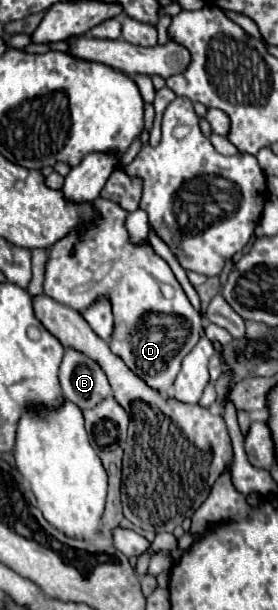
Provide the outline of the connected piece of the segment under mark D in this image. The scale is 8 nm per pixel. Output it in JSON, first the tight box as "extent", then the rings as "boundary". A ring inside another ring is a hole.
{"extent":[43,198,201,394],"boundary":[[[103,198],[95,200],[93,204],[101,212],[99,226],[89,228],[83,238],[69,234],[49,250],[49,260],[45,268],[45,284],[43,284],[45,294],[79,312],[85,310],[89,304],[93,304],[99,296],[109,296],[113,304],[113,316],[115,316],[111,352],[119,356],[129,366],[129,370],[133,370],[149,388],[157,390],[159,394],[167,394],[181,368],[181,360],[199,342],[201,314],[191,306],[189,298],[181,292],[181,284],[173,276],[169,264],[163,258],[159,258],[151,246],[133,246],[129,242],[129,234],[125,228],[127,212],[119,204],[111,200],[103,200]],[[165,284],[173,288],[173,294],[169,298],[161,290]]]}

